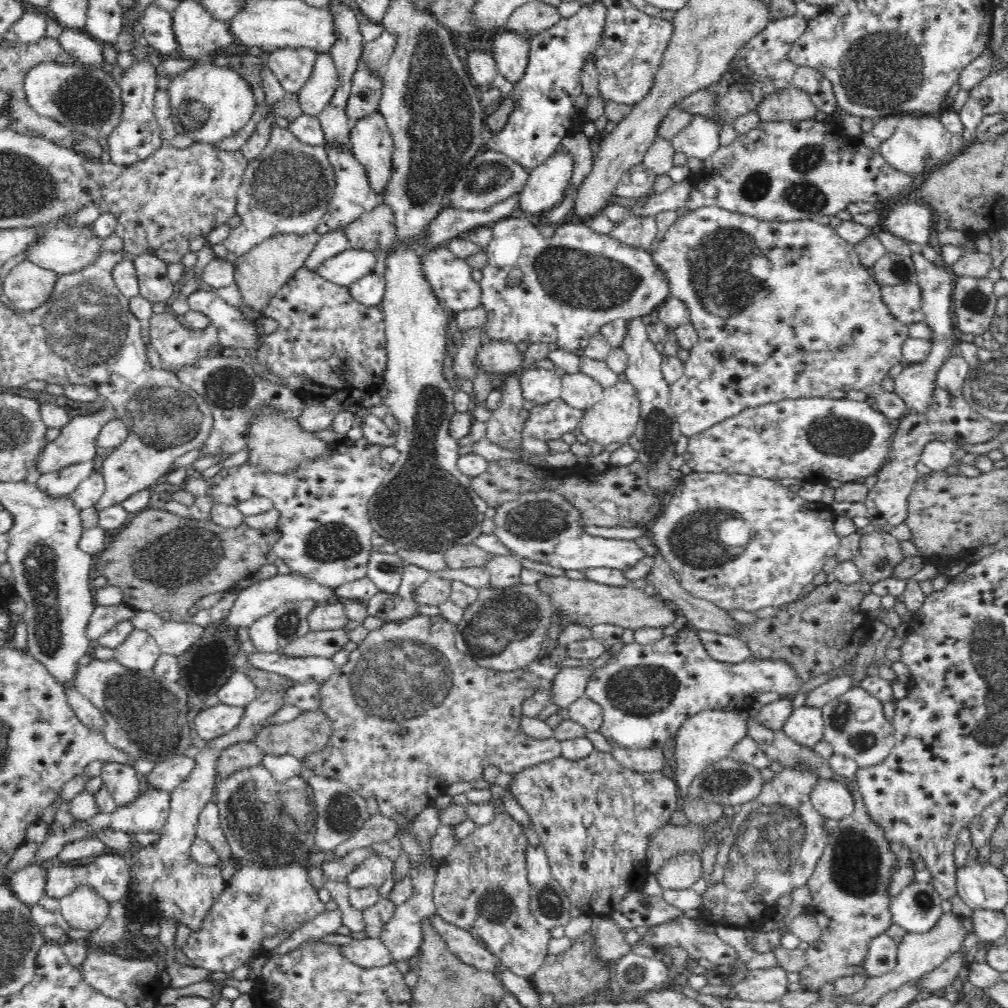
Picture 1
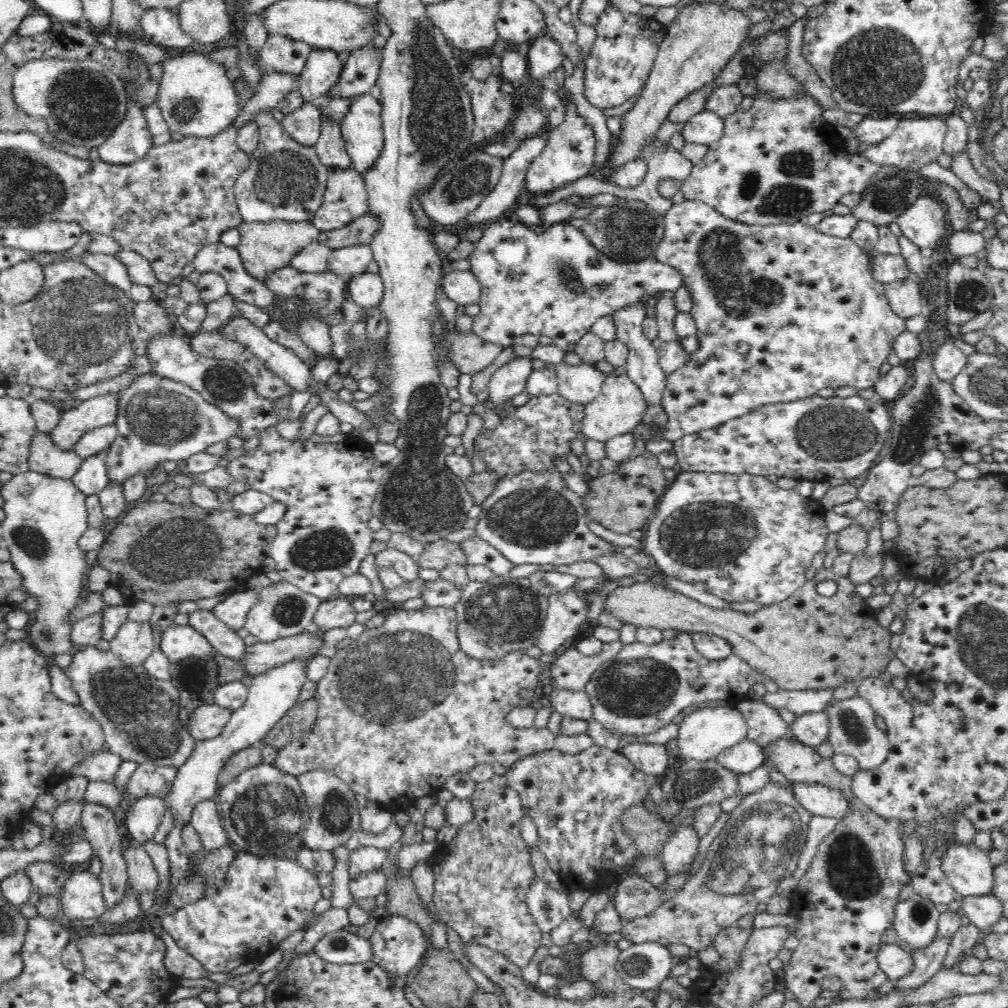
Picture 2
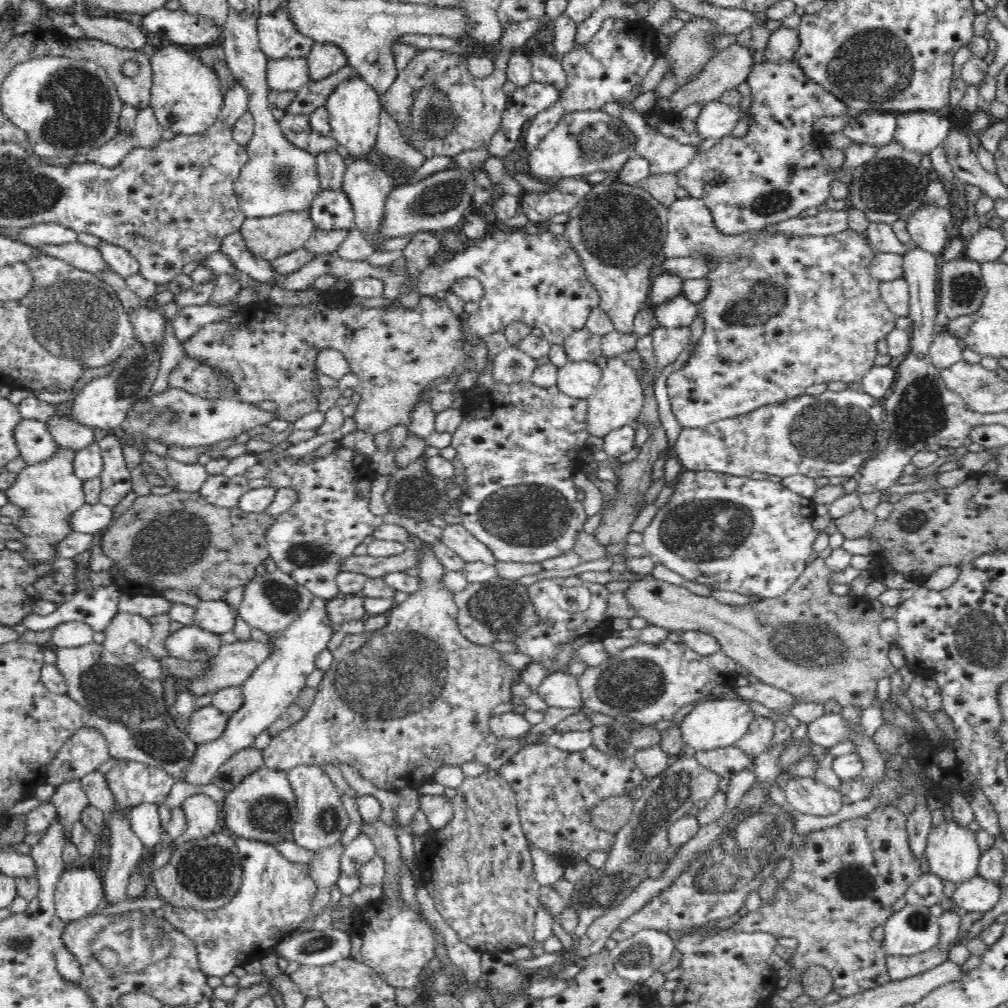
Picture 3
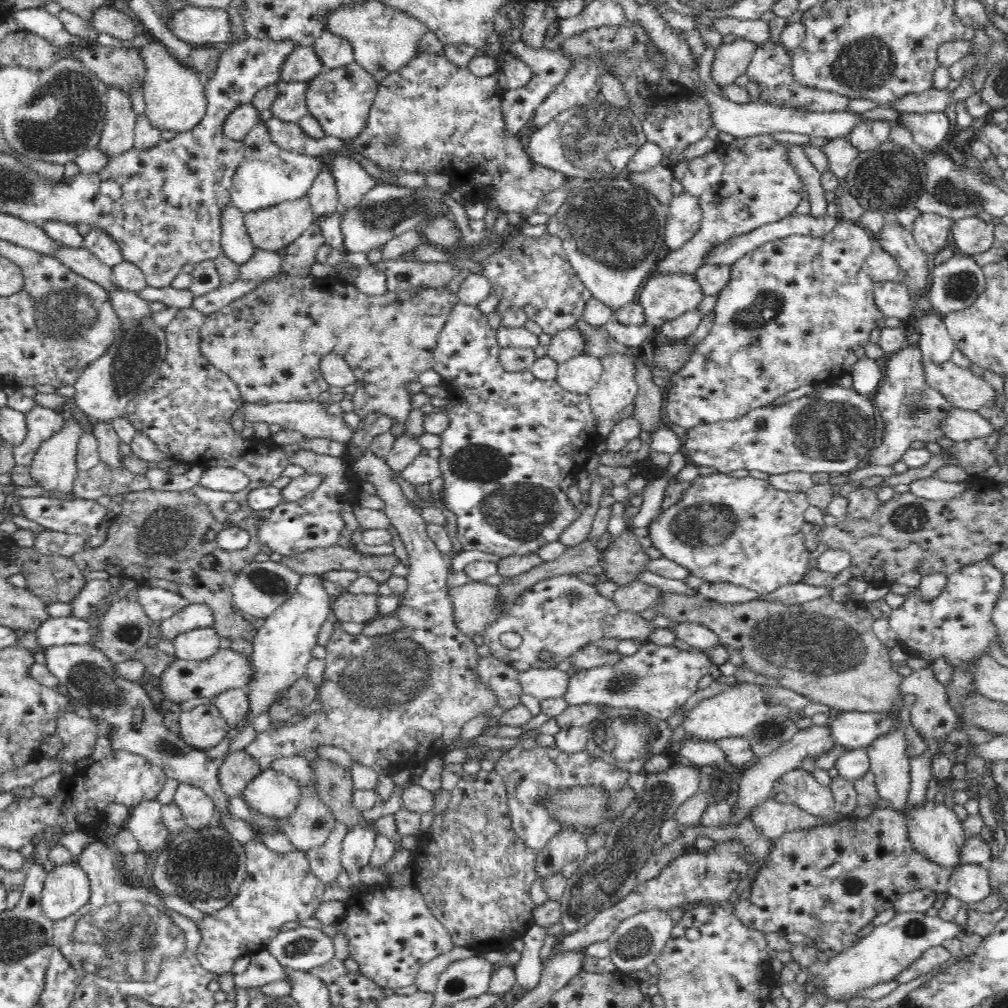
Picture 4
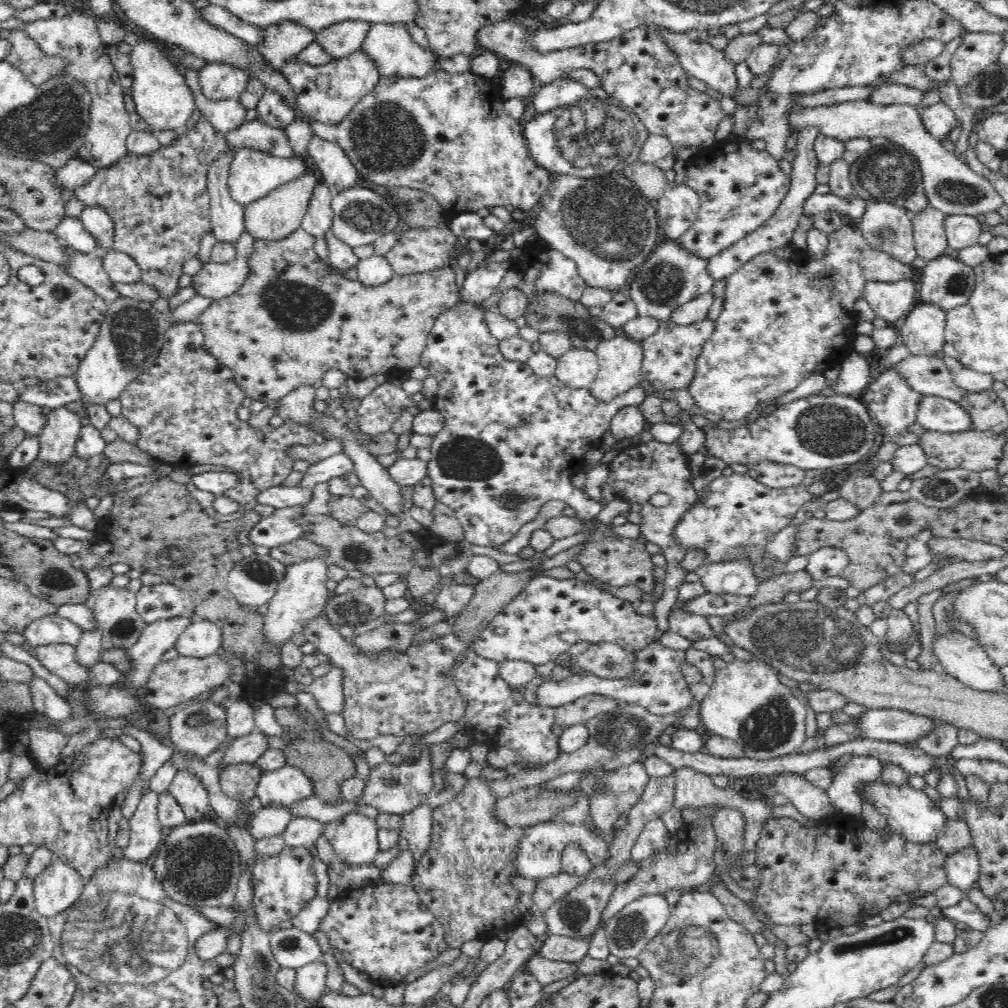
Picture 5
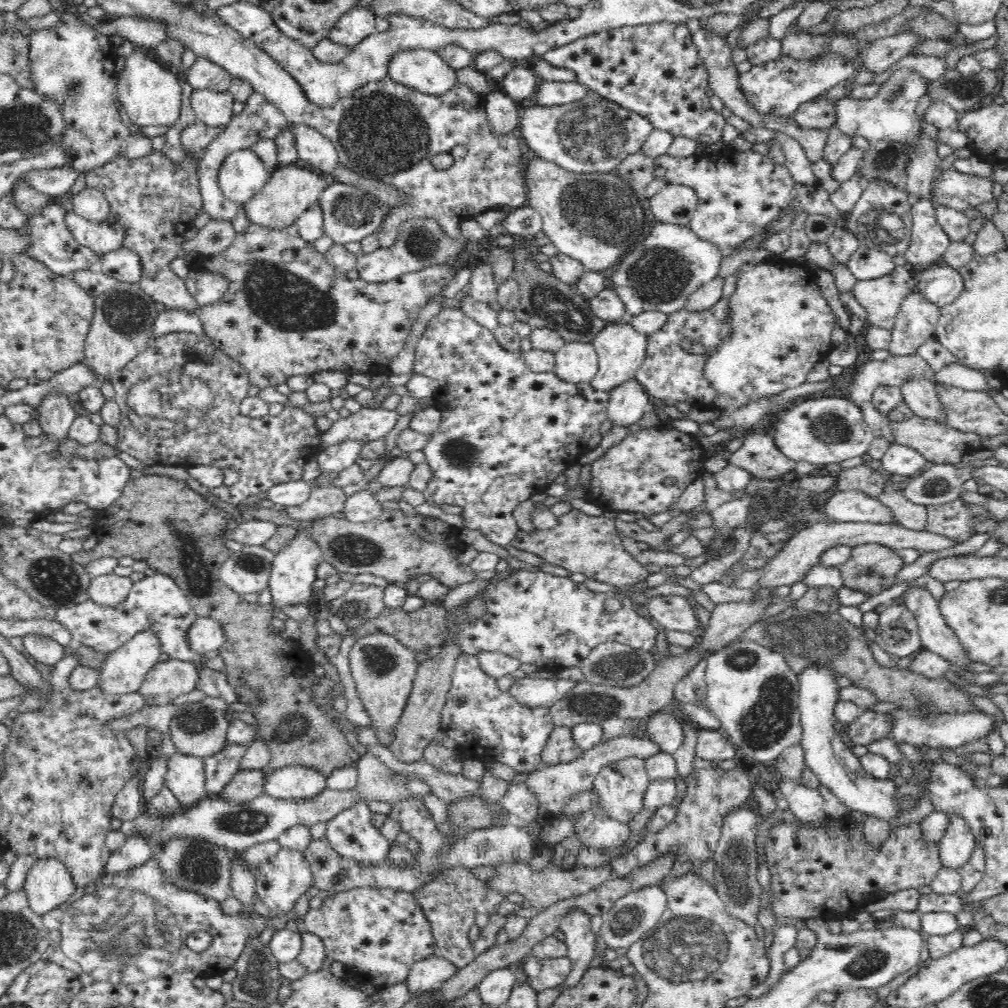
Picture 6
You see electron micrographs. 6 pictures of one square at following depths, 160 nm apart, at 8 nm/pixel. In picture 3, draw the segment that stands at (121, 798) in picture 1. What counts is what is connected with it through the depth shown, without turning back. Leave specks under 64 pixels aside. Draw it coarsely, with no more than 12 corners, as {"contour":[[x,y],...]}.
{"contour":[[76,730],[50,762],[57,787],[96,772],[111,758],[105,735]]}

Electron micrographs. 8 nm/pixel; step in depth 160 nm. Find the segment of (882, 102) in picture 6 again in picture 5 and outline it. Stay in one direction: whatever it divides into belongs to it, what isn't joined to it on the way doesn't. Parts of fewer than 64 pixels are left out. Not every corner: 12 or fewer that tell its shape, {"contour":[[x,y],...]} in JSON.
{"contour":[[870,100],[792,108],[791,131],[885,137],[918,161],[929,206],[1000,210],[987,178],[944,149],[918,108]]}

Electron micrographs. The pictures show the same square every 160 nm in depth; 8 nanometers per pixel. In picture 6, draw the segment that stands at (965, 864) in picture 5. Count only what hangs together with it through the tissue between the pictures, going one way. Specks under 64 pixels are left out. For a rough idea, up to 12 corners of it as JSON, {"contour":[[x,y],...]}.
{"contour":[[950,814],[938,842],[946,868],[960,870],[974,854],[968,823]]}

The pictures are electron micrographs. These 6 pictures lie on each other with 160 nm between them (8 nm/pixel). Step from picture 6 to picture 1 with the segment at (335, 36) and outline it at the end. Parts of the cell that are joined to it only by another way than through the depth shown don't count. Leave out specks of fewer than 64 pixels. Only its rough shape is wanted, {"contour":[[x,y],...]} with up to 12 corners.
{"contour":[[320,53],[299,90],[303,114],[320,117],[339,84],[330,54]]}

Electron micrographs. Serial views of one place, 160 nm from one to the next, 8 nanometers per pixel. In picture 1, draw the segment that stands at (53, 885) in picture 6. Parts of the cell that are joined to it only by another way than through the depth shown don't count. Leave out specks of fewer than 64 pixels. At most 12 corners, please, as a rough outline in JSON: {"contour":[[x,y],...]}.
{"contour":[[87,884],[59,899],[76,930],[98,930],[110,903]]}

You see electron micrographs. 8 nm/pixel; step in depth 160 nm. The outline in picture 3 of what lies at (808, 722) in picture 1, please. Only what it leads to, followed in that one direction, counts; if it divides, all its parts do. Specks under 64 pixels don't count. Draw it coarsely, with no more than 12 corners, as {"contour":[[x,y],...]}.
{"contour":[[824,713],[807,723],[806,737],[831,749],[850,741],[853,724],[841,713]]}

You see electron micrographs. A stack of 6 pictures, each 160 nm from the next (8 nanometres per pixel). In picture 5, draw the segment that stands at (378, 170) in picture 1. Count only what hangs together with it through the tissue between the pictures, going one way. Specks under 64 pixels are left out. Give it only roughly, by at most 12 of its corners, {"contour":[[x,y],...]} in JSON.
{"contour":[[362,50],[281,72],[304,117],[341,124],[380,76]]}

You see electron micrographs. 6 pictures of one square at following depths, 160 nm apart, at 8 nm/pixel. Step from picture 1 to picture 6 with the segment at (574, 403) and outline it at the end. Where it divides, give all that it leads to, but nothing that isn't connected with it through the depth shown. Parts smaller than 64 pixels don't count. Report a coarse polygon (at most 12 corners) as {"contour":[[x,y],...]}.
{"contour":[[565,342],[555,355],[555,375],[590,383],[599,356],[588,342]]}

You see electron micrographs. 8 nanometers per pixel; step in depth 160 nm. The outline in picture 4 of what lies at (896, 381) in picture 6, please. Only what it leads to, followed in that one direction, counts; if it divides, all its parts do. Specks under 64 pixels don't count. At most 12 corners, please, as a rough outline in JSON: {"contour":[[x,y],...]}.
{"contour":[[924,360],[924,378],[955,408],[977,412],[996,388],[952,361]]}

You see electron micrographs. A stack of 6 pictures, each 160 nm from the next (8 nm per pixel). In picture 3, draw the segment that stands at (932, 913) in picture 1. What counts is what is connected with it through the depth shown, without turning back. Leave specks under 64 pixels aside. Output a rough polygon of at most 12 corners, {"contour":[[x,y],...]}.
{"contour":[[907,903],[884,924],[882,953],[913,956],[940,942],[938,918]]}

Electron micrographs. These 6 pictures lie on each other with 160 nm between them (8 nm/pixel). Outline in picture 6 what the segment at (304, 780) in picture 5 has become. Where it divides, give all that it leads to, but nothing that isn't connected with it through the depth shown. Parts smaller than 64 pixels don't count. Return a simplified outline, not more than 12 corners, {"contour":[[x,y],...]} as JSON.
{"contour":[[302,765],[265,775],[263,792],[306,801],[328,788],[326,776]]}

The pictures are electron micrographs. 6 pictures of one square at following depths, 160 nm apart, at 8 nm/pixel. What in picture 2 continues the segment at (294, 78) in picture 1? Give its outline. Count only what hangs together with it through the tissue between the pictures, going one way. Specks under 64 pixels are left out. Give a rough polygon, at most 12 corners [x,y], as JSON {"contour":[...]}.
{"contour":[[269,35],[261,51],[267,73],[299,76],[312,50],[302,41]]}

